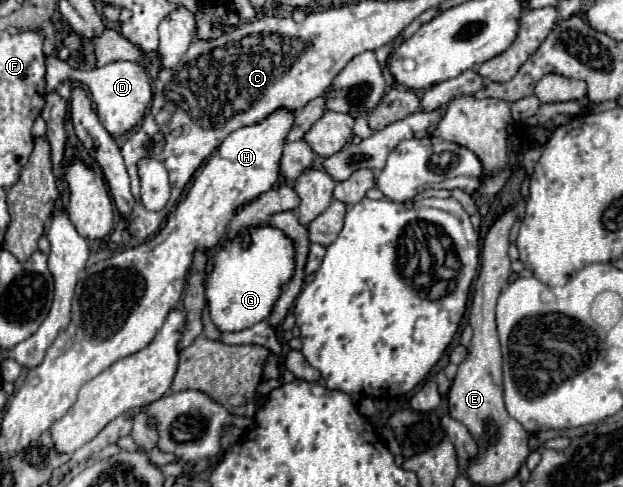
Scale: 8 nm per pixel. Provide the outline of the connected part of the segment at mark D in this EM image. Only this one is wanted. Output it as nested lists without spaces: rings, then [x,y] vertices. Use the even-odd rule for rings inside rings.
[[[110,62],[96,70],[76,70],[72,80],[80,80],[90,88],[92,100],[96,102],[96,112],[104,128],[114,136],[122,136],[132,130],[144,118],[144,112],[152,100],[152,88],[146,68],[136,62]]]

